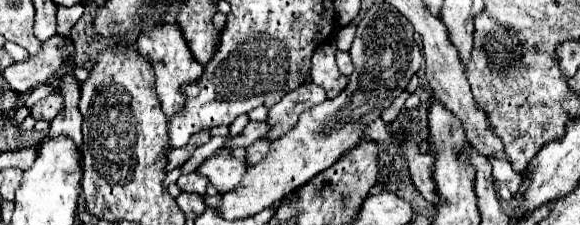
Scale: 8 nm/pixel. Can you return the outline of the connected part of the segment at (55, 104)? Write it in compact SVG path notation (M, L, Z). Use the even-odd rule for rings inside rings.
M51 94L43 100L39 100L33 108L31 108L31 116L35 120L45 120L51 122L63 108L63 96L61 94Z

